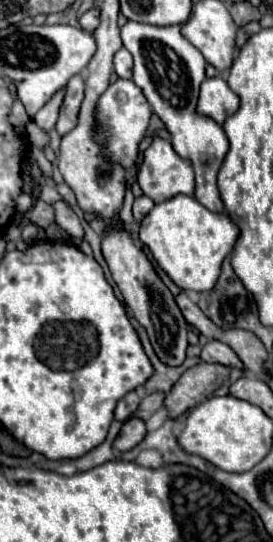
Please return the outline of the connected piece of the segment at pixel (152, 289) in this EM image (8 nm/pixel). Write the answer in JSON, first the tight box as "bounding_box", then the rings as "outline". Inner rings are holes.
{"bounding_box":[101,230,189,366],"outline":[[[113,230],[113,232],[105,234],[101,248],[103,248],[103,256],[109,264],[115,284],[119,286],[119,290],[121,290],[127,306],[131,308],[133,316],[137,318],[137,322],[147,330],[149,342],[151,342],[155,354],[159,356],[159,360],[167,366],[181,366],[187,358],[187,346],[189,346],[187,322],[183,320],[183,314],[179,312],[169,288],[161,282],[161,278],[153,270],[151,262],[143,254],[143,250],[129,238],[127,232]]]}

